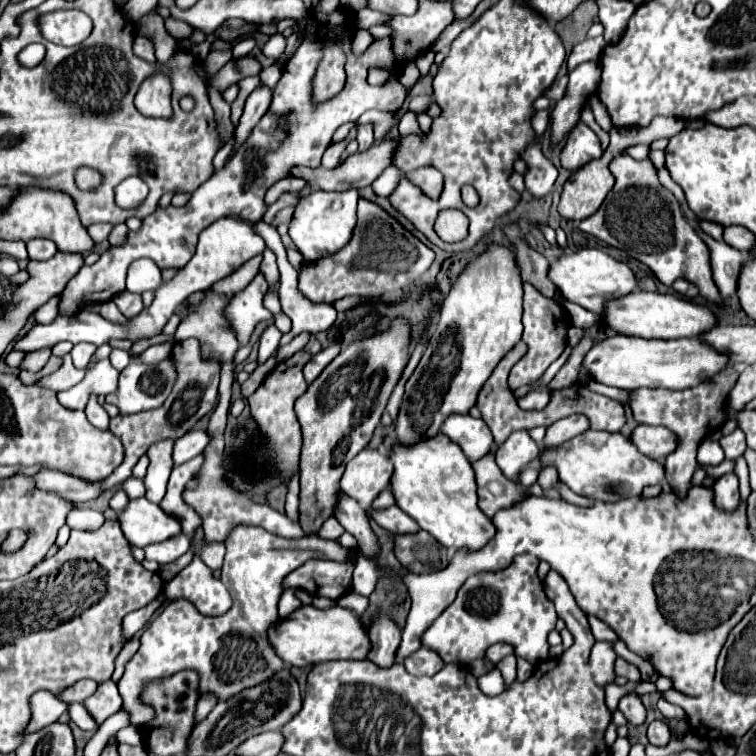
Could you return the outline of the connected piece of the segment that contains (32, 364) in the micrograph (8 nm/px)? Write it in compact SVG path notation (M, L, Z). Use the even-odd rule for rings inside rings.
M40 349L40 351L34 351L34 353L28 353L22 361L22 369L30 369L30 371L38 371L50 357L50 349Z

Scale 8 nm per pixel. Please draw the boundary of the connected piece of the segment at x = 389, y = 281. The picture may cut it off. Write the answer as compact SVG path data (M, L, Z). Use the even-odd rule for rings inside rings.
M360 199L360 203L358 203L358 227L354 229L352 241L342 251L338 251L338 255L332 255L330 259L320 259L320 261L304 265L300 269L300 287L302 287L302 293L310 301L316 301L316 303L318 301L334 303L336 299L342 299L342 297L348 297L348 295L380 297L380 295L386 295L386 293L400 291L400 289L408 287L410 283L414 283L422 273L426 273L430 269L432 261L434 261L432 249L428 249L414 235L410 235L400 223L396 223L378 205Z

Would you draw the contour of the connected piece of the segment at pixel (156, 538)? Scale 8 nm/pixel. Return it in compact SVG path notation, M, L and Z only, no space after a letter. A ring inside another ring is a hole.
M134 499L118 515L126 539L134 547L146 547L152 543L162 543L182 533L182 525L172 515L164 513L158 505L148 499Z

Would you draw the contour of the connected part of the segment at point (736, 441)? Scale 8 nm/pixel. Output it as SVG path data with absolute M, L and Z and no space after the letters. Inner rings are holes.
M736 429L736 431L730 433L728 437L720 437L720 447L724 449L726 459L734 459L734 457L744 455L744 451L746 451L744 433L742 433L740 429Z

